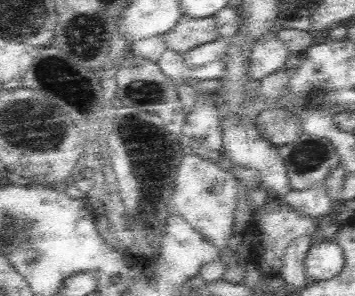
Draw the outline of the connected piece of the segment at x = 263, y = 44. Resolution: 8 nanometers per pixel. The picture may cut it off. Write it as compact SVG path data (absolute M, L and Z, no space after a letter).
M269 31L253 43L249 55L249 77L251 81L263 81L265 77L281 71L287 57L291 57L291 49L277 37L275 31Z

